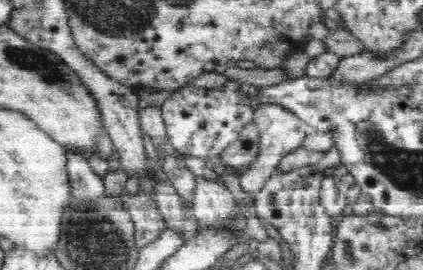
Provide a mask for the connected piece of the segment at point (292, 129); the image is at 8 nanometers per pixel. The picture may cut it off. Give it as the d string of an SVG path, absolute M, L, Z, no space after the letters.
M261 104L256 108L253 121L258 126L258 131L260 131L260 154L250 166L239 173L239 182L243 190L252 194L254 199L255 194L264 186L264 183L276 173L281 158L299 148L302 139L311 129L294 113L274 104Z

